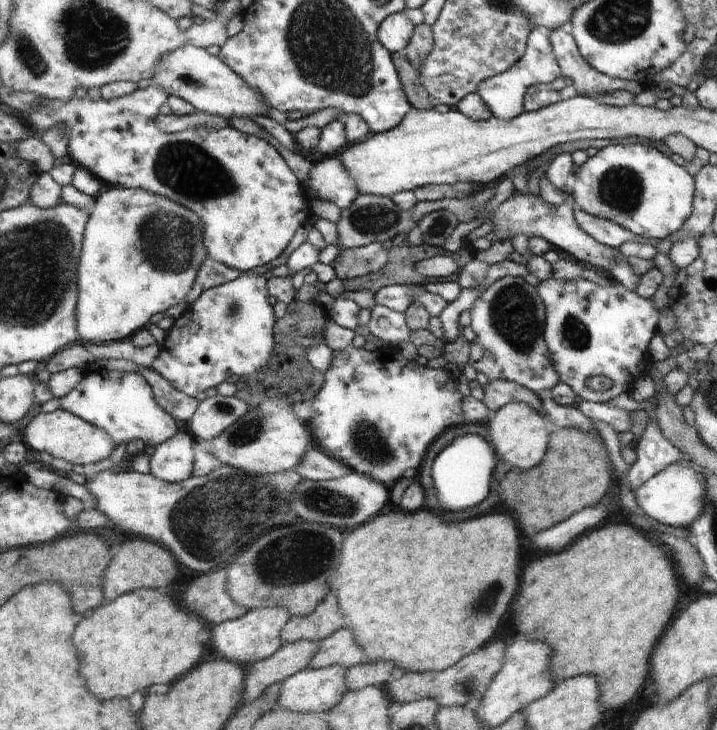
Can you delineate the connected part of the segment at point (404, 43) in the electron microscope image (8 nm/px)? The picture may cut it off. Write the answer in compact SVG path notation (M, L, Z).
M404 9L394 13L394 18L386 17L386 26L382 26L382 34L377 34L378 38L382 38L382 46L386 46L386 50L390 54L398 53L407 48L413 34L415 26L412 24Z

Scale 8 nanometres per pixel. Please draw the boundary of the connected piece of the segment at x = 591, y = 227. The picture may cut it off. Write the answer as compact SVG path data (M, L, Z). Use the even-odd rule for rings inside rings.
M574 206L573 215L576 224L586 234L589 234L596 242L608 245L610 249L618 250L624 242L646 242L644 238L635 236L633 232L622 228L619 224L603 218L596 218L578 206Z

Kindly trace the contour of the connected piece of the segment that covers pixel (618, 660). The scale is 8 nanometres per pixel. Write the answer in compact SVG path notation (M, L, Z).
M630 522L606 524L576 537L560 552L544 554L528 564L522 578L522 594L518 594L518 602L514 602L514 612L520 612L516 618L520 632L526 632L532 640L554 642L554 646L558 646L558 664L551 663L555 681L594 675L599 680L601 703L612 708L632 700L648 678L654 646L674 614L678 590L672 560L660 546L652 544Z

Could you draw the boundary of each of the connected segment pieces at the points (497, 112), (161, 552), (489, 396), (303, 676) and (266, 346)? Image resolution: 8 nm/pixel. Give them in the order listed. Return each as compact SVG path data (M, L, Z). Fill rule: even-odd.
M534 28L528 36L528 50L526 50L525 56L505 73L482 81L477 93L491 108L494 117L507 121L521 116L521 111L525 106L525 93L528 92L529 86L558 82L558 78L562 78L562 76L563 70L556 62L547 34L541 29Z
M133 538L117 548L117 555L108 563L103 573L104 600L116 600L123 594L136 589L161 589L170 586L178 572L178 564L174 554L162 545L145 538Z
M496 379L489 381L484 387L483 403L491 413L496 412L504 405L517 402L528 403L531 407L544 413L540 397L525 386L504 379Z
M306 667L280 685L278 708L296 712L324 712L343 700L347 690L346 668Z
M253 271L242 273L233 281L209 288L195 298L194 304L184 310L168 330L151 368L176 390L196 398L197 394L208 388L224 384L230 376L246 379L258 370L264 371L269 365L272 368L275 347L272 326L274 326L274 312L272 306L268 306L266 277Z

